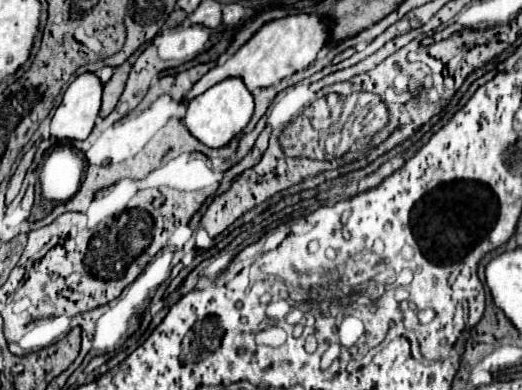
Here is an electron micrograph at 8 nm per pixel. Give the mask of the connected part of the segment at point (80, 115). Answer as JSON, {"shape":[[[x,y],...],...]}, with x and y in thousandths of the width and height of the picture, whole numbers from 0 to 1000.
{"shape":[[[153,190],[123,236],[96,318],[107,359],[165,359],[188,303],[195,256],[195,215],[184,190]]]}

